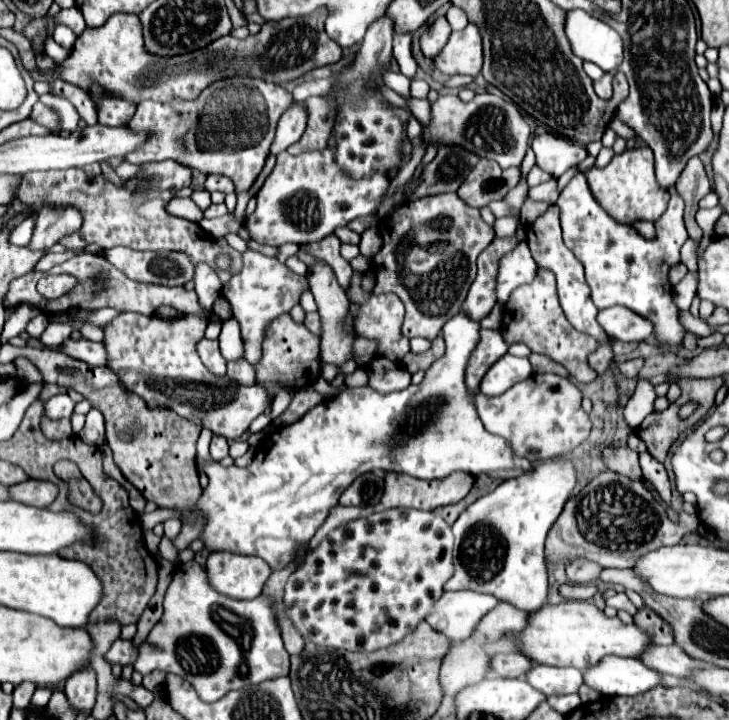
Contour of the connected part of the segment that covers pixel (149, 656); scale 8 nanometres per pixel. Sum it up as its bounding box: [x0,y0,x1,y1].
[134,563,290,703]

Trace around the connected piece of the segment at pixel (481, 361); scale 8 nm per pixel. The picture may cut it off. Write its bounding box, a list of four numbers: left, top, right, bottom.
[466,329,508,393]

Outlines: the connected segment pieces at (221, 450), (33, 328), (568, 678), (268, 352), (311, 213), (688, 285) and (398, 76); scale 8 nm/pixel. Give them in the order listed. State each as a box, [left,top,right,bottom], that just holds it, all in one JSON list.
[[210,437,228,461],[26,313,48,337],[528,665,584,695],[254,313,320,401],[246,143,390,245],[674,271,698,311],[384,71,410,95]]

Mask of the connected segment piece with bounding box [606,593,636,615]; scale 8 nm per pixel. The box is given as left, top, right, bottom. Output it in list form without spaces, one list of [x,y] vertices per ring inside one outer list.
[[[616,593],[614,596],[608,597],[608,599],[606,599],[606,605],[616,607],[616,609],[624,609],[624,611],[628,611],[630,615],[636,613],[636,607],[632,605],[632,601],[630,601],[624,593]]]

